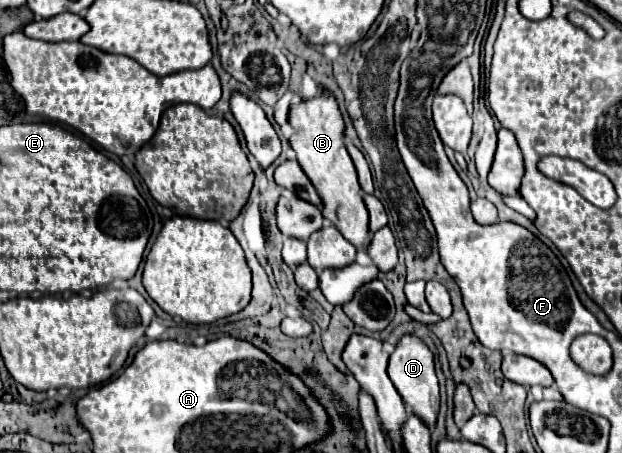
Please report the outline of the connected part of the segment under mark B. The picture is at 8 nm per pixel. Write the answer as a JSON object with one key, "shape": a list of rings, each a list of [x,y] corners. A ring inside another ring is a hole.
{"shape":[[[326,89],[312,99],[302,99],[296,105],[290,105],[288,123],[294,133],[290,135],[290,147],[296,151],[300,167],[306,171],[308,179],[316,187],[324,207],[322,213],[328,221],[332,221],[338,231],[358,249],[368,245],[368,211],[362,201],[362,189],[358,185],[354,163],[344,149],[344,119],[338,109],[338,103],[332,93]]]}

